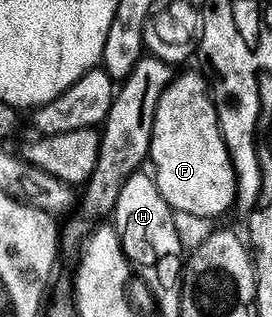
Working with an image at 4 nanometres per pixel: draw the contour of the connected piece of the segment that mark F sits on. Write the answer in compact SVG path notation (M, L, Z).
M186 71L183 75L175 74L164 93L160 93L160 101L156 105L152 121L154 135L150 139L148 159L151 164L154 162L152 174L160 189L160 197L168 201L175 213L179 216L191 215L194 219L214 219L217 215L224 214L229 207L235 206L238 181L234 174L234 161L222 136L222 124L218 118L218 109L212 98L207 76L202 75L197 75L194 71Z

